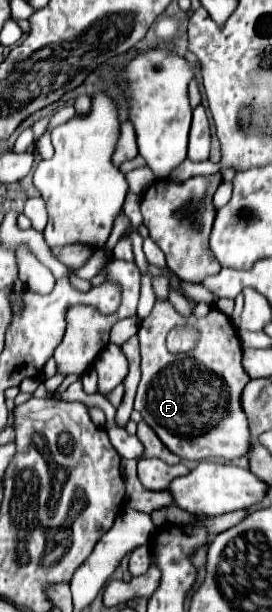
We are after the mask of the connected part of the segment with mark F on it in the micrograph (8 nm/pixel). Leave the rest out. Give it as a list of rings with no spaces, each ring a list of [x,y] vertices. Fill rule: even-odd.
[[[155,301],[153,311],[141,321],[139,327],[139,343],[141,343],[141,383],[137,387],[135,397],[135,411],[143,415],[143,421],[157,433],[157,437],[163,441],[163,445],[179,455],[181,459],[201,461],[201,459],[237,459],[245,457],[249,451],[249,427],[245,413],[241,411],[241,391],[245,383],[249,381],[249,375],[245,373],[241,365],[241,345],[239,335],[229,317],[211,307],[205,317],[195,317],[193,313],[189,317],[175,311],[175,307],[169,301]],[[181,323],[193,323],[195,327],[201,327],[201,343],[187,353],[169,353],[165,347],[165,335],[171,327]]]

